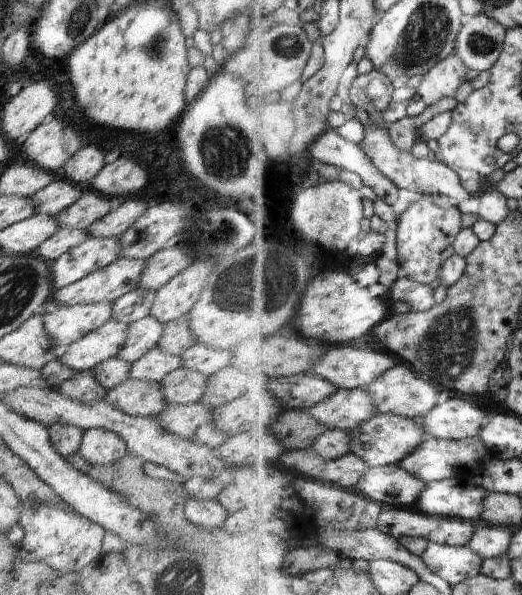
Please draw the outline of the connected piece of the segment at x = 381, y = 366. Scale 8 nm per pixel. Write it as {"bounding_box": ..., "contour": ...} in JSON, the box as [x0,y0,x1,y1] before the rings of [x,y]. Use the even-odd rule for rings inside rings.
{"bounding_box":[308,345,398,390],"contour":[[[350,345],[332,347],[326,355],[322,355],[319,359],[320,363],[315,363],[316,369],[308,373],[331,381],[337,385],[338,389],[348,388],[351,390],[367,388],[372,382],[382,377],[398,363],[396,357],[390,355],[390,353],[378,353],[378,351],[370,351],[370,349],[358,349],[358,347],[350,347]]]}

